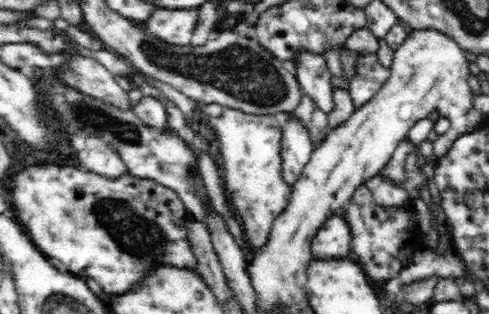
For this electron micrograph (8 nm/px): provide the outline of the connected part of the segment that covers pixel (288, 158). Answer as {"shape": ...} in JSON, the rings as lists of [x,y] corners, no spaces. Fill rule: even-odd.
{"shape":[[[289,113],[285,119],[281,141],[282,175],[292,186],[303,168],[309,163],[314,145],[311,144],[311,136],[305,130],[300,119]]]}

